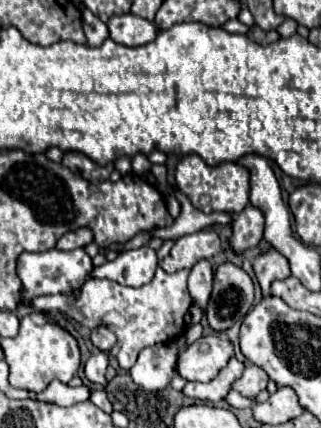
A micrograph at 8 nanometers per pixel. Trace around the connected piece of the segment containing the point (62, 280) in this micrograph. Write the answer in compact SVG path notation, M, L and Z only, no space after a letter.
M48 249L42 253L20 253L16 261L16 273L22 283L20 291L20 303L26 307L32 307L32 299L40 295L58 295L58 293L72 293L78 291L84 281L92 273L92 259L84 249L74 249L74 251L60 251L60 249Z

